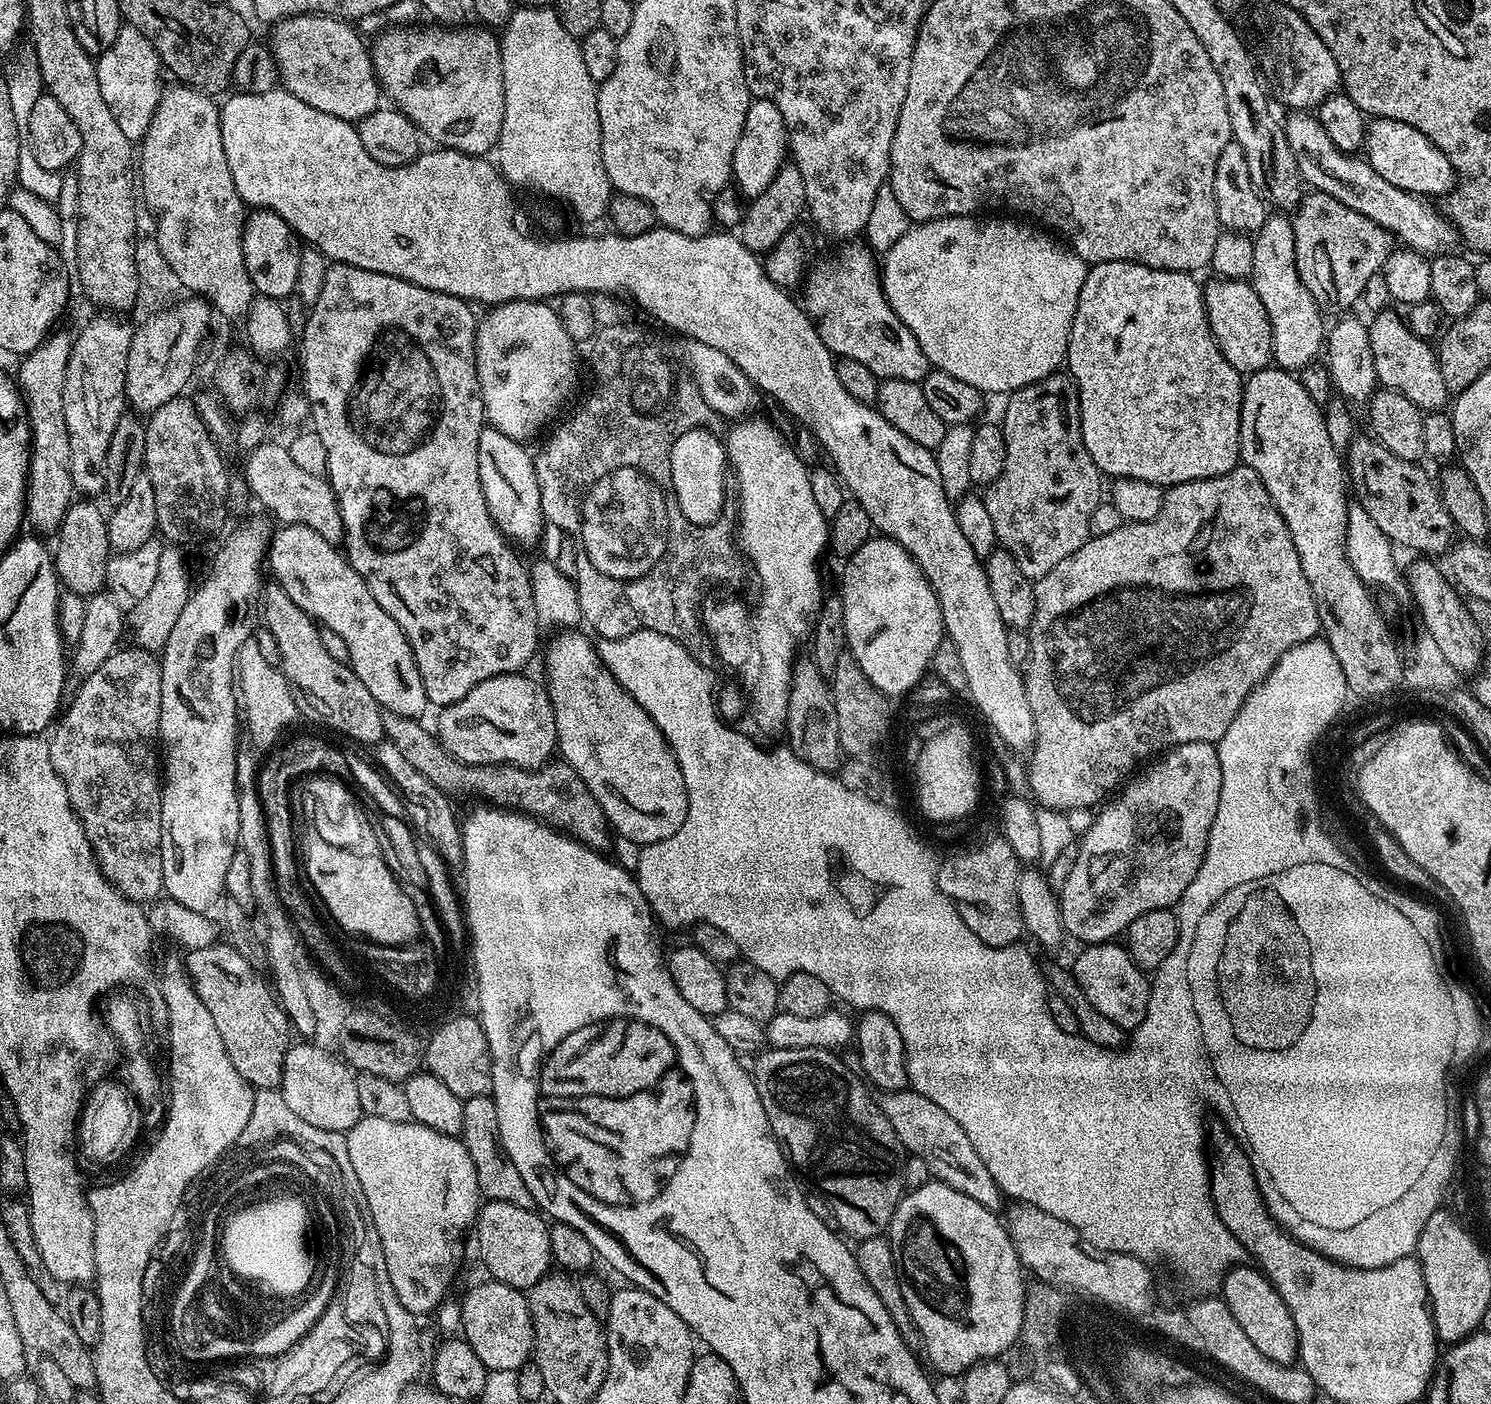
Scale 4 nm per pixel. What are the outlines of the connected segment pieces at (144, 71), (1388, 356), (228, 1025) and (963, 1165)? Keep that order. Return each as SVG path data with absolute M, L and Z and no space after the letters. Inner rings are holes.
M123 25L118 37L96 61L98 86L110 114L114 115L114 120L128 140L142 140L163 92L160 84L162 65L155 46L137 28Z
M1392 311L1375 313L1368 324L1370 350L1374 354L1377 381L1398 394L1406 394L1406 398L1410 398L1410 402L1414 402L1414 406L1418 406L1423 413L1439 412L1449 403L1450 393L1446 382L1442 382L1437 349L1429 341L1411 332L1407 319L1401 313L1399 316Z
M217 942L210 946L191 949L186 956L186 971L198 998L202 998L206 1010L210 1010L210 1015L214 1017L214 1026L218 1026L218 1034L222 1034L222 1046L226 1046L226 1054L230 1062L234 1062L234 1070L238 1070L238 1074L242 1074L244 1081L251 1084L253 1089L279 1089L284 1059L290 1047L290 1023L269 981L264 981L255 972L257 969L254 965L242 954L238 954L228 942Z
M911 1090L883 1093L879 1102L882 1114L886 1114L890 1126L894 1126L894 1134L898 1134L905 1153L922 1158L929 1173L940 1183L949 1184L954 1190L974 1198L974 1202L982 1202L982 1206L999 1209L1002 1201L1000 1187L994 1182L990 1170L986 1170L982 1158L978 1158L978 1150L970 1146L970 1138L966 1138L962 1126L958 1126L942 1106L934 1106L930 1098Z

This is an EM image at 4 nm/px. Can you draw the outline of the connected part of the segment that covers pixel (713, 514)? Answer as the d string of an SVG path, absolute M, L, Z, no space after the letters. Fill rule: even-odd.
M692 428L680 435L672 443L670 452L671 484L675 497L678 498L679 509L689 522L698 526L715 523L721 517L724 504L724 472L727 473L727 451L723 441L706 430L708 428Z

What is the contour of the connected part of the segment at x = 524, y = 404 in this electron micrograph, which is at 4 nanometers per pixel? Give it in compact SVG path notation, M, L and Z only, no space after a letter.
M538 300L498 304L489 311L492 313L485 320L483 317L479 321L476 329L476 373L487 423L521 442L528 442L531 436L538 435L544 427L547 429L561 415L560 407L571 398L576 388L577 345L570 334L566 334L566 326L562 326L559 311L550 305Z

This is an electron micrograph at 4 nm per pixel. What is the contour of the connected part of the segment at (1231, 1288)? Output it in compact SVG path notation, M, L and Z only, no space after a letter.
M1233 1266L1224 1274L1222 1281L1222 1298L1234 1314L1234 1319L1242 1330L1246 1330L1246 1338L1258 1346L1261 1354L1266 1354L1279 1364L1292 1364L1297 1359L1300 1347L1298 1346L1298 1334L1294 1326L1294 1318L1282 1302L1280 1295L1276 1293L1276 1287L1269 1282L1268 1277L1260 1271L1259 1267L1244 1268L1245 1266Z

